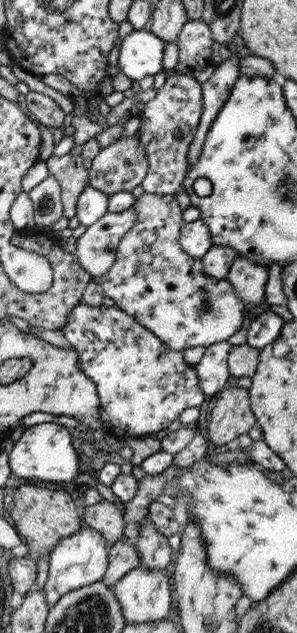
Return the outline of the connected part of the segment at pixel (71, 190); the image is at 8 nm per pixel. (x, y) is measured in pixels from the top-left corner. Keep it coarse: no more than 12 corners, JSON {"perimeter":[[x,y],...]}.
{"perimeter":[[76,150],[45,160],[62,216],[75,216],[87,170]]}

